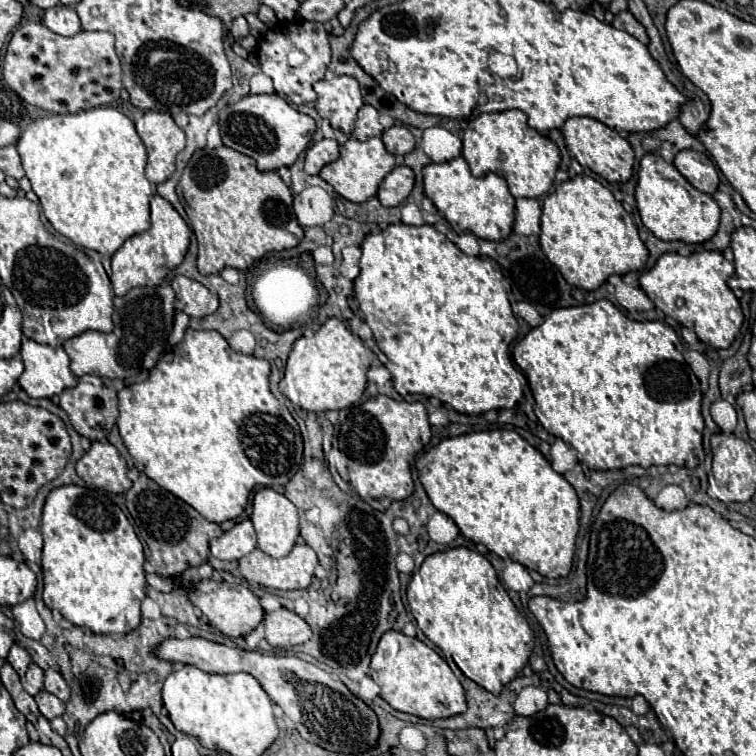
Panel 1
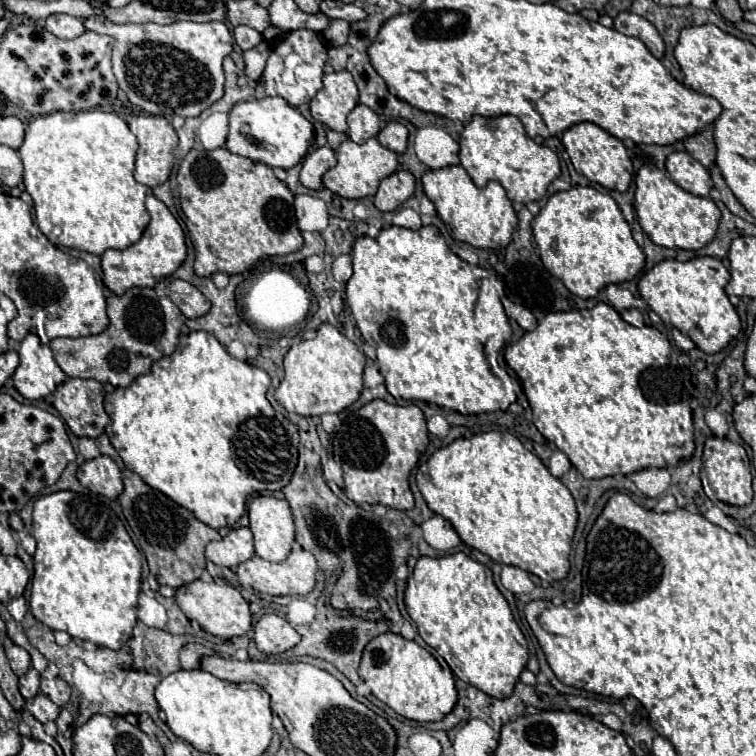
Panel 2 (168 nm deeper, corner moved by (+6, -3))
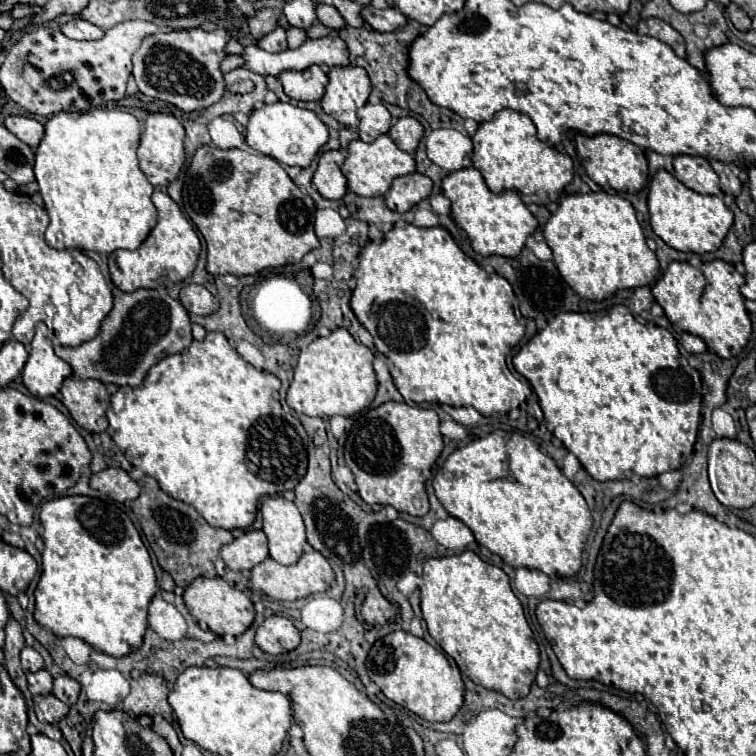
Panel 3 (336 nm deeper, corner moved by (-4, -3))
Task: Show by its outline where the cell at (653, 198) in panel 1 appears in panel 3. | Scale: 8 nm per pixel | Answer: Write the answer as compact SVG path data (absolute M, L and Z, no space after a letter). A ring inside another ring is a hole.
M659 170L649 186L647 196L649 206L649 220L653 232L671 248L681 252L695 252L705 254L717 250L729 228L733 226L733 212L723 204L719 196L703 196L693 192L691 188L683 186L673 174L667 170Z

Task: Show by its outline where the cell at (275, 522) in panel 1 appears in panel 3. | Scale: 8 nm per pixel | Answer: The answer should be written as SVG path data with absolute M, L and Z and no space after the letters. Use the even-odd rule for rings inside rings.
M267 496L261 504L261 514L263 532L269 540L269 556L285 566L295 564L305 546L305 524L295 502L283 496Z

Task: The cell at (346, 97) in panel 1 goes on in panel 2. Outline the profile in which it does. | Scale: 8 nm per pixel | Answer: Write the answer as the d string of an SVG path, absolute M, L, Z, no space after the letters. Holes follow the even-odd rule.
M347 70L323 76L323 88L311 100L311 116L337 132L347 132L347 116L357 106L359 92Z

